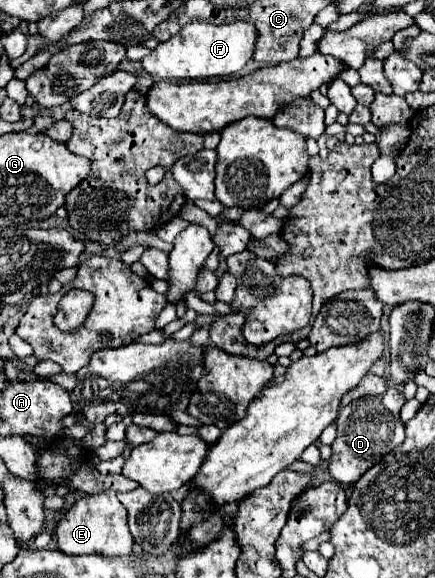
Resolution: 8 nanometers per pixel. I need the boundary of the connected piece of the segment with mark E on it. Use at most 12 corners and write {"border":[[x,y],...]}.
{"border":[[115,491],[81,497],[57,523],[67,555],[131,555]]}

